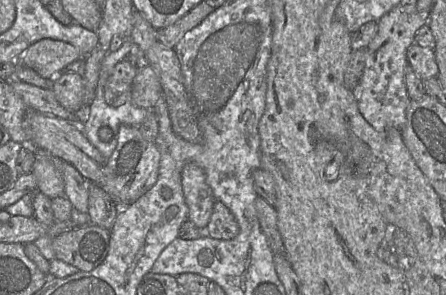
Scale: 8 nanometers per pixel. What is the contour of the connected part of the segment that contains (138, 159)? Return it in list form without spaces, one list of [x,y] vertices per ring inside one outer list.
[[[122,124],[118,142],[104,167],[105,183],[101,186],[120,206],[125,207],[144,195],[156,182],[160,165],[160,152],[156,143],[147,142],[139,126]]]

